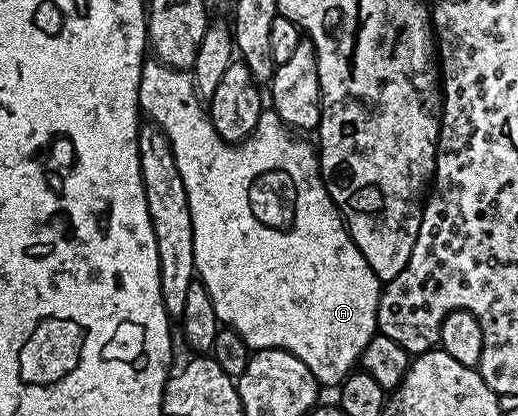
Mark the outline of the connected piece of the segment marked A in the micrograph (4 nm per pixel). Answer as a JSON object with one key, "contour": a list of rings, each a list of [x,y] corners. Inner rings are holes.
{"contour":[[[148,60],[145,61],[144,67],[142,68],[142,76],[140,77],[140,83],[138,84],[138,100],[140,101],[140,112],[145,119],[151,120],[156,127],[158,127],[166,136],[166,140],[170,144],[172,149],[172,155],[174,160],[178,164],[178,176],[182,176],[182,184],[186,184],[186,200],[190,204],[190,220],[192,221],[192,231],[194,232],[194,264],[196,265],[195,277],[199,281],[204,283],[206,292],[210,296],[210,300],[214,304],[214,312],[218,316],[218,320],[229,330],[236,331],[237,336],[244,341],[245,345],[248,347],[249,351],[255,352],[257,350],[285,350],[290,352],[294,356],[298,356],[298,360],[302,360],[302,364],[306,364],[306,368],[310,368],[310,372],[315,376],[317,383],[321,387],[332,386],[332,388],[339,387],[340,383],[348,377],[349,374],[353,373],[357,369],[360,357],[364,355],[364,349],[370,344],[370,340],[376,335],[376,317],[378,316],[378,300],[380,299],[380,292],[382,289],[382,283],[379,276],[373,272],[370,268],[370,264],[366,264],[366,256],[362,256],[362,252],[358,248],[358,244],[354,244],[354,240],[350,236],[348,231],[348,226],[344,222],[344,218],[340,214],[340,209],[334,204],[334,200],[330,196],[330,192],[326,192],[326,184],[322,179],[320,179],[320,160],[317,151],[308,142],[303,142],[303,137],[297,136],[289,128],[284,121],[276,115],[275,110],[268,108],[263,111],[258,120],[258,124],[254,128],[254,132],[249,138],[245,138],[243,142],[237,144],[234,142],[227,142],[222,140],[222,136],[218,136],[218,132],[214,128],[211,118],[208,116],[208,112],[205,103],[202,101],[201,97],[196,91],[196,85],[193,82],[193,75],[191,73],[182,70],[173,70],[172,67],[164,65],[163,62],[159,60]]]}

